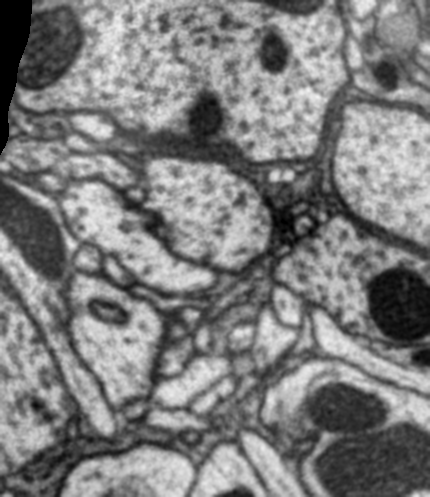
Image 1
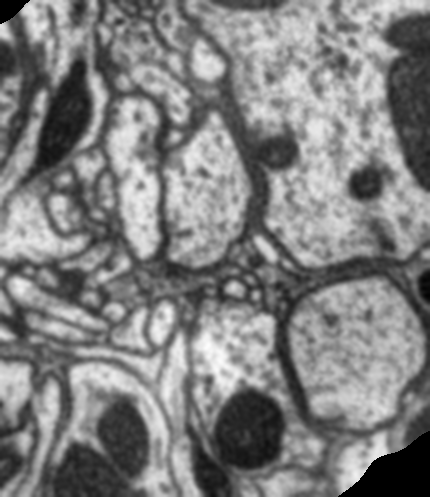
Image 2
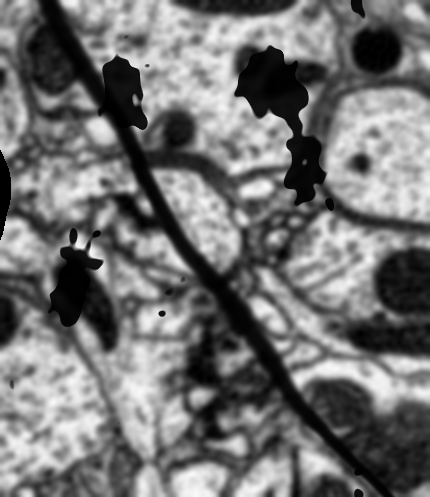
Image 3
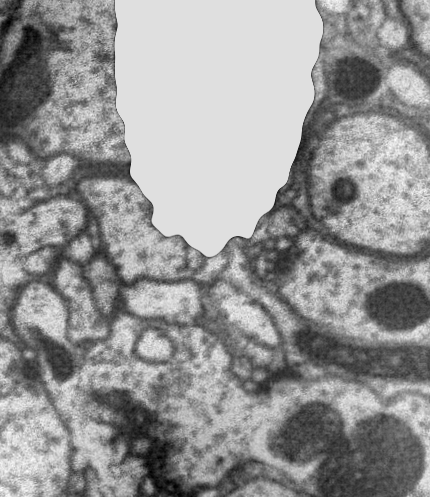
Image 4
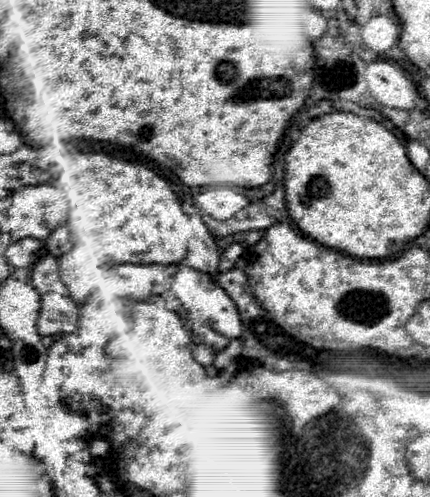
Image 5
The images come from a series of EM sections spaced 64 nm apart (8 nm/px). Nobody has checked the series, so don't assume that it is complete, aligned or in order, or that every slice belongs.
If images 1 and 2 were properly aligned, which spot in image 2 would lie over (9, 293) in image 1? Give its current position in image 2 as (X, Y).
(11, 131)

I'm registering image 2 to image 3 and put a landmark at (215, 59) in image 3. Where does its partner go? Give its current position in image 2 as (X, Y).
(357, 151)

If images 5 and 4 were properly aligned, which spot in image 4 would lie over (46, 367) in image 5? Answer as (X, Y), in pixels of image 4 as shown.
(78, 373)

